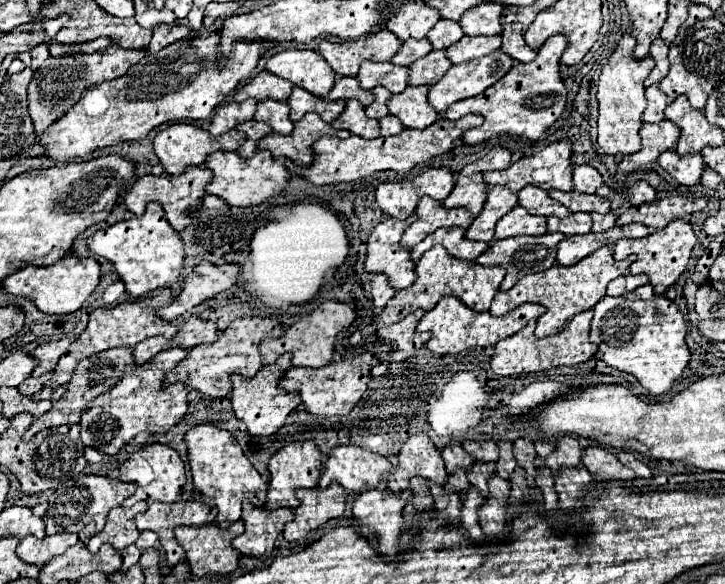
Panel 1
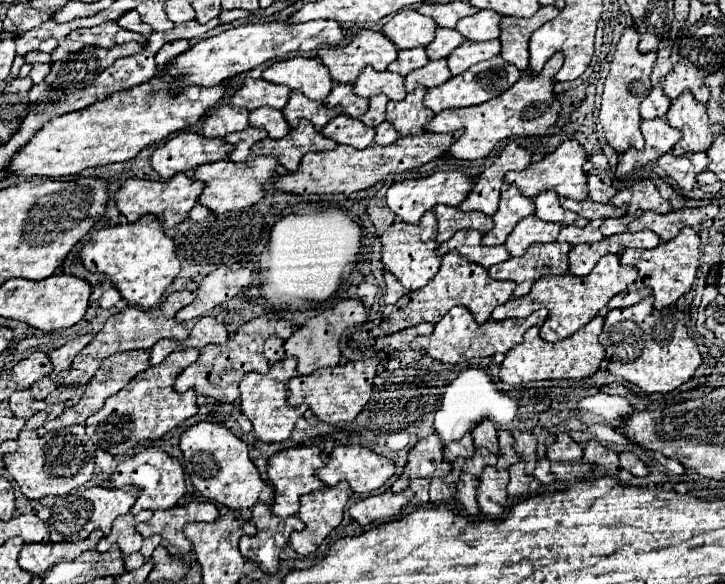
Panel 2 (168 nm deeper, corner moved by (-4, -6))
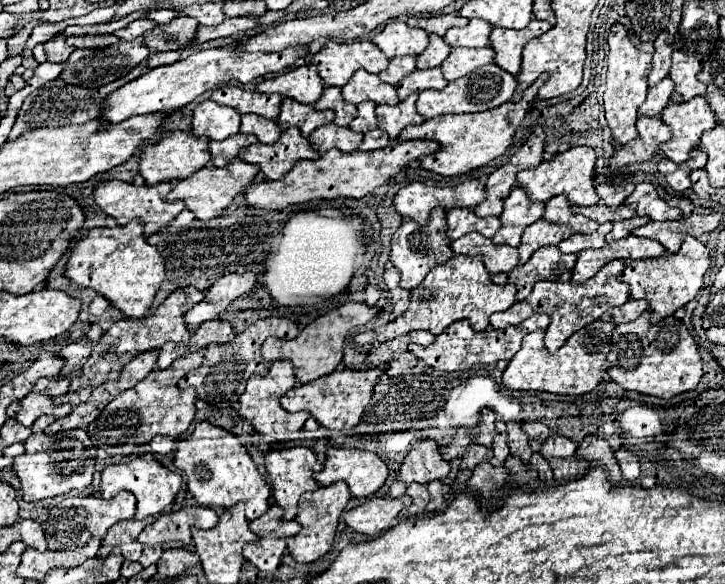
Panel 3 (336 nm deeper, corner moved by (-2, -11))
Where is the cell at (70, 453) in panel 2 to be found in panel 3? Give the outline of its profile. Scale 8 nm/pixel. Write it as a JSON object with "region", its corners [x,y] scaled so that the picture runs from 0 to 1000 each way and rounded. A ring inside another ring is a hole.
{"region":[[[62,711],[62,714],[54,714],[46,724],[46,731],[43,731],[46,745],[34,759],[37,776],[23,783],[21,793],[18,793],[18,803],[29,820],[29,841],[32,841],[34,858],[57,858],[57,854],[65,854],[65,851],[87,848],[98,837],[114,841],[128,824],[131,779],[134,776],[131,776],[126,752],[120,748],[120,741],[114,735],[65,745],[62,731],[70,728],[73,721],[76,721],[76,714]]]}

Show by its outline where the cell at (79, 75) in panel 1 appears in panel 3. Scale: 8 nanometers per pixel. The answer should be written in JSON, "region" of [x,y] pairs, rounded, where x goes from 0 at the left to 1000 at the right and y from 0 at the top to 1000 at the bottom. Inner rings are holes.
{"region":[[[189,63],[183,70],[161,70],[153,80],[145,84],[103,84],[90,108],[90,122],[84,125],[84,135],[95,146],[109,146],[109,149],[139,149],[148,146],[170,128],[175,128],[183,115],[189,115],[194,104],[206,98],[206,84],[197,70],[197,63]]]}

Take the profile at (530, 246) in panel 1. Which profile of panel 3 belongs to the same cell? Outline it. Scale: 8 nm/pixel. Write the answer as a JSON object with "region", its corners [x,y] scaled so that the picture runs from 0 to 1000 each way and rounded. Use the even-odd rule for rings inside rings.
{"region":[[[763,420],[746,423],[735,440],[702,467],[680,471],[680,485],[708,485],[713,491],[713,515],[721,515],[741,481],[788,481],[796,437],[779,437]]]}

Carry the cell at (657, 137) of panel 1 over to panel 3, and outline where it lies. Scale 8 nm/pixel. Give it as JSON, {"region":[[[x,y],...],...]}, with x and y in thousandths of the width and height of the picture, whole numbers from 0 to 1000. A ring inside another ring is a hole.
{"region":[[[881,200],[879,224],[881,224],[881,238],[876,238],[865,248],[857,248],[846,262],[843,289],[854,289],[854,286],[859,286],[865,279],[876,279],[876,276],[898,272],[909,259],[909,248],[923,241],[923,231],[926,231],[926,217],[917,214],[906,200]]]}

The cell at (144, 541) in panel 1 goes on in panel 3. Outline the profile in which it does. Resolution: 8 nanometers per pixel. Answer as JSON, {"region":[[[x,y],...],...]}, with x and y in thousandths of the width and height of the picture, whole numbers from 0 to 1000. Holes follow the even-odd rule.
{"region":[[[217,933],[217,937],[200,937],[197,947],[194,947],[194,954],[192,954],[192,964],[197,971],[206,971],[206,967],[211,967],[211,964],[217,964],[222,957],[222,947],[225,947],[222,933]]]}

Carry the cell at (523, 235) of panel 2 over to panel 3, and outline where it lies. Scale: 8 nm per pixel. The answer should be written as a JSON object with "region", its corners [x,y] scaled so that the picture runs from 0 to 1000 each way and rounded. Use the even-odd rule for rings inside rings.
{"region":[[[743,375],[741,382],[730,385],[721,399],[721,413],[716,420],[716,443],[719,450],[727,450],[730,440],[749,420],[771,420],[774,413],[785,409],[793,396],[782,385],[768,385],[752,375]]]}

